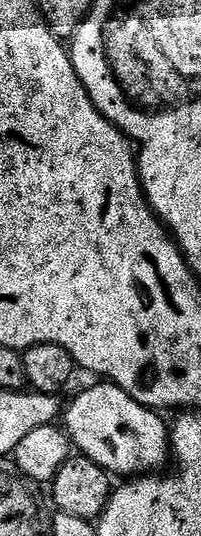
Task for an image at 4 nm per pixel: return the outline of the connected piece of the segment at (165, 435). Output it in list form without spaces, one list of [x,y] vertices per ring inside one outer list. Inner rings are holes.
[[[97,383],[90,389],[85,389],[73,402],[66,404],[63,409],[63,428],[69,434],[69,440],[75,446],[80,456],[91,459],[99,467],[110,474],[122,473],[122,478],[129,479],[134,475],[149,475],[171,457],[171,429],[160,412],[148,409],[139,404],[127,391],[112,383]]]

